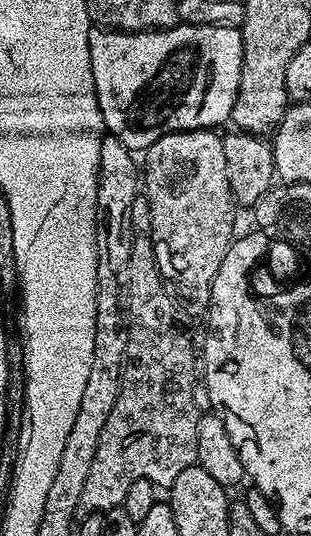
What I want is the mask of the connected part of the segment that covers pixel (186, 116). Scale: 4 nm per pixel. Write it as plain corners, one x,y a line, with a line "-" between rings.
179,23
168,26
166,31
117,31
98,25
89,33
89,61
93,65
93,85
97,93
99,108
103,114
103,126
110,134
118,137
133,153
146,152
157,140
178,131
201,131
218,128
218,123
227,123
231,110
237,101
241,85
241,65
243,64
243,33
238,27
218,27
217,25
189,25

